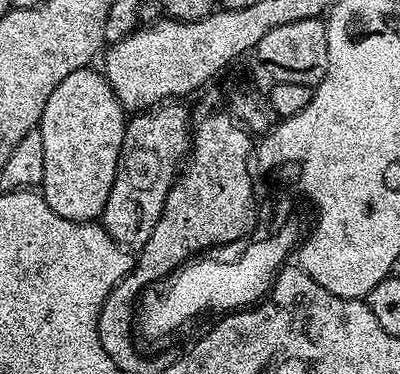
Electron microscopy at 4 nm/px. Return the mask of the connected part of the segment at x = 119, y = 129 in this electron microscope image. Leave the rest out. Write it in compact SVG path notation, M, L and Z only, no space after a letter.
M95 68L69 72L69 76L53 88L53 96L49 96L45 103L45 112L37 129L41 132L41 145L45 148L45 176L41 187L45 204L49 204L57 216L65 216L65 220L96 221L103 213L105 200L109 200L109 188L113 188L125 136L125 111L107 83L107 75Z

